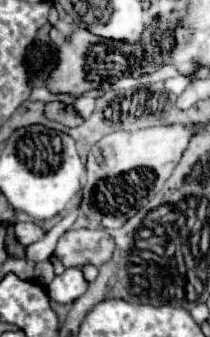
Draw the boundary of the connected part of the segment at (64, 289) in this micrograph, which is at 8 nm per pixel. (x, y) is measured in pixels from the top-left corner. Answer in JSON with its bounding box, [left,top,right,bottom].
[47,267,89,303]

